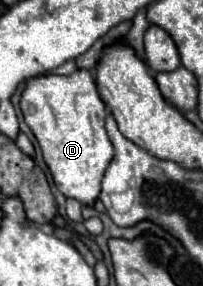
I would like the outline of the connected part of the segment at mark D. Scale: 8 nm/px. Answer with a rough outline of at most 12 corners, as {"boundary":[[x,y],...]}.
{"boundary":[[87,70],[31,78],[21,112],[59,192],[93,206],[113,158]]}

